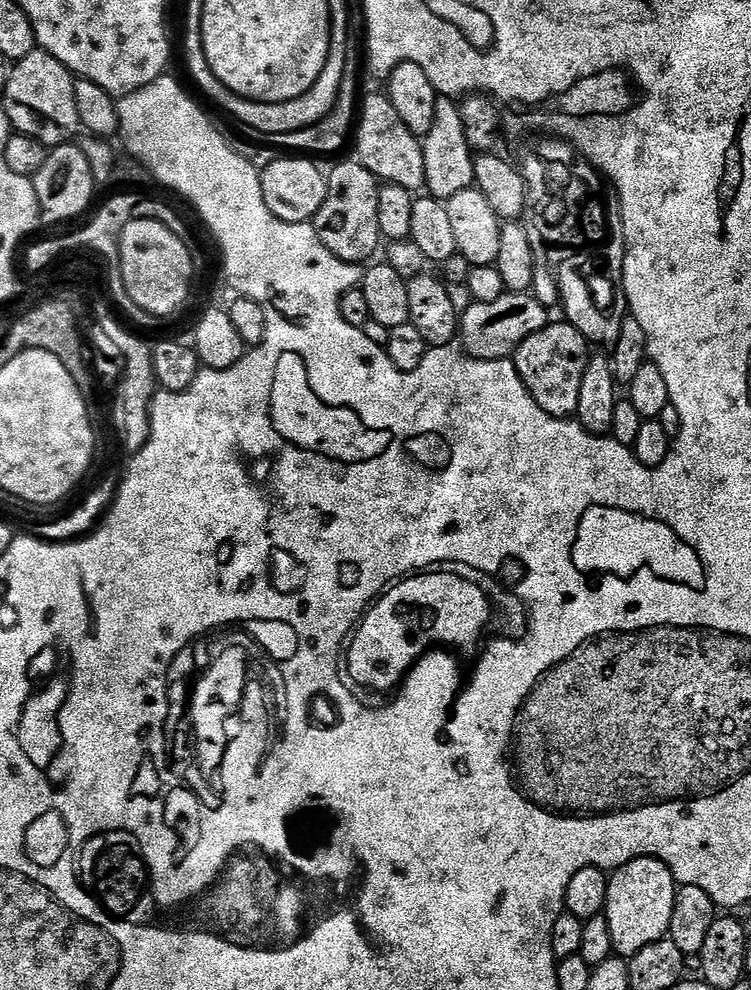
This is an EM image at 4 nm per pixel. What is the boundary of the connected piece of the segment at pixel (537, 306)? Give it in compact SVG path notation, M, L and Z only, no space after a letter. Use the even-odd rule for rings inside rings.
M505 291L502 298L495 302L472 302L468 309L460 314L460 326L458 329L458 340L463 351L475 360L507 360L515 353L516 347L521 344L530 334L542 330L550 322L549 309L544 304L536 300L535 296L528 292Z

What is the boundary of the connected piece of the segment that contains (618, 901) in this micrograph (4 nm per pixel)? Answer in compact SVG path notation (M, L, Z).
M649 856L632 860L615 869L608 878L608 893L603 915L610 922L612 950L621 958L631 958L638 950L646 950L650 942L668 936L670 918L674 918L674 898L677 890L672 871Z

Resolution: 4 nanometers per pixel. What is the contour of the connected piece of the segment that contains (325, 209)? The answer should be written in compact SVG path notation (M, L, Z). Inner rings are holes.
M351 159L334 165L332 172L327 173L326 202L322 202L322 210L318 210L314 227L322 246L326 246L330 254L342 258L348 264L363 265L364 260L373 259L371 256L375 254L376 247L382 244L378 226L378 194L381 185L375 174L366 170L359 159Z

